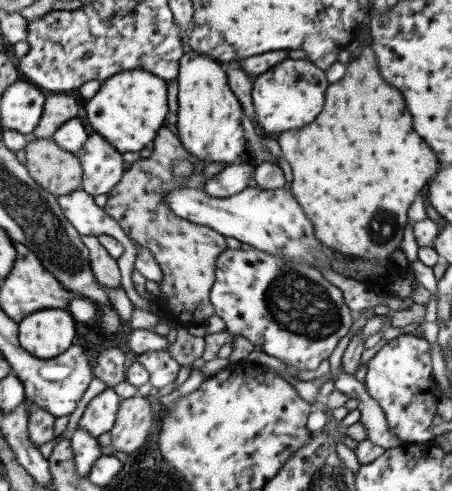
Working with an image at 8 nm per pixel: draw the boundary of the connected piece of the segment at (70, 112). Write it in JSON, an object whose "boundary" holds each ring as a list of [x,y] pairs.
{"boundary":[[[49,93],[46,95],[42,107],[39,122],[28,135],[28,141],[36,138],[50,138],[57,127],[76,117],[76,113],[78,113],[76,99],[64,93]]]}

